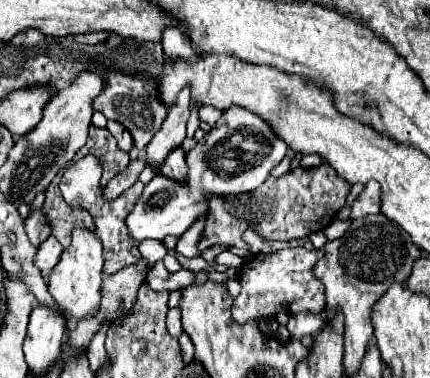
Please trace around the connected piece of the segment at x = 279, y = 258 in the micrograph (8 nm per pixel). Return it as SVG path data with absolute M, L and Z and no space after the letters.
M287 247L275 253L259 253L245 261L239 269L239 283L241 293L233 301L233 317L237 323L259 321L265 317L275 317L279 311L289 315L309 311L319 315L325 309L325 289L321 281L313 275L313 267L317 259L323 257L323 251L313 249L307 251L305 247Z

